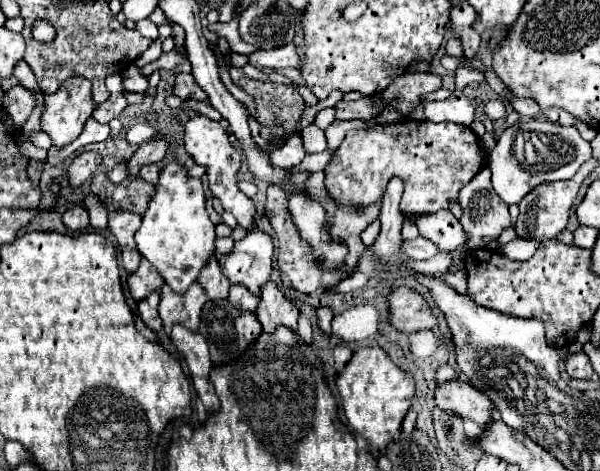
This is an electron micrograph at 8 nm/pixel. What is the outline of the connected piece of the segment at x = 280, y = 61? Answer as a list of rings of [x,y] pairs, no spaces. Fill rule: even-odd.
[[[288,43],[280,49],[270,49],[270,51],[258,51],[254,55],[248,57],[250,65],[254,67],[272,67],[272,69],[284,69],[284,67],[292,67],[292,69],[300,69],[302,67],[302,59],[296,53],[296,45]]]

